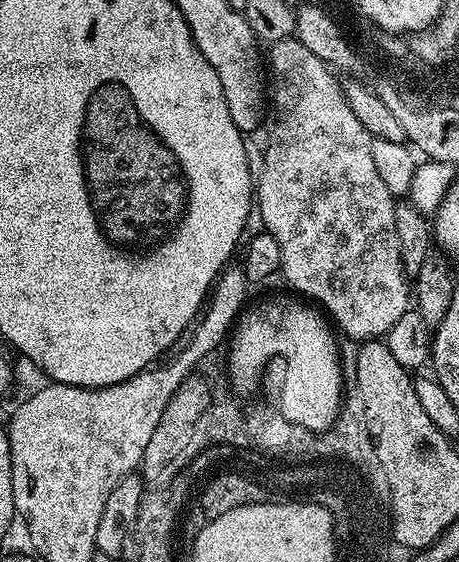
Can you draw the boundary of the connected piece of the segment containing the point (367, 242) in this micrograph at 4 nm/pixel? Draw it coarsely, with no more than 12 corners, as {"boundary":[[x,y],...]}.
{"boundary":[[269,46],[281,276],[355,343],[412,305],[395,194],[331,66]]}

